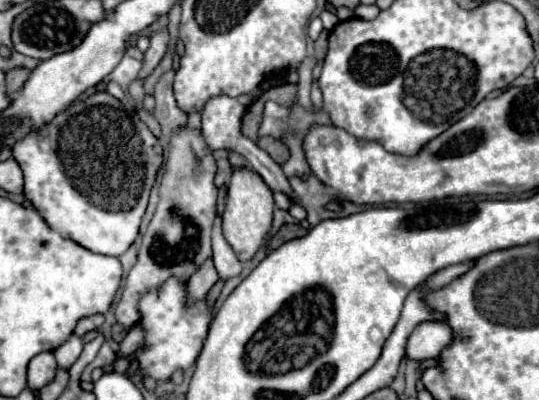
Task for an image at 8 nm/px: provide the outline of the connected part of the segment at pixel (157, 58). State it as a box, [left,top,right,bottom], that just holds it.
[138,29,170,81]

